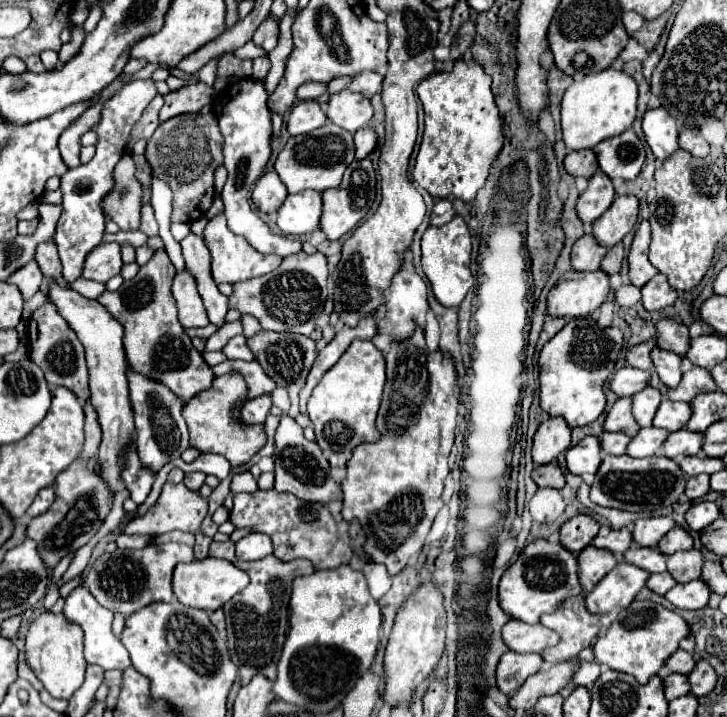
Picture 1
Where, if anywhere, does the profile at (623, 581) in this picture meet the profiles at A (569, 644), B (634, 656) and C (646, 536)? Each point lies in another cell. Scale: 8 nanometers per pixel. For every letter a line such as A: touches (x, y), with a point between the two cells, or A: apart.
A: touches (589, 609)
B: touches (628, 606)
C: apart

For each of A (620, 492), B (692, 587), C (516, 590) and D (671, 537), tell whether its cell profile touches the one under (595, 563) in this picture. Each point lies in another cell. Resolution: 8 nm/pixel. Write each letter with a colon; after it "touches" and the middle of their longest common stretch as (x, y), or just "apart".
A: apart
B: apart
C: touches (578, 574)
D: apart

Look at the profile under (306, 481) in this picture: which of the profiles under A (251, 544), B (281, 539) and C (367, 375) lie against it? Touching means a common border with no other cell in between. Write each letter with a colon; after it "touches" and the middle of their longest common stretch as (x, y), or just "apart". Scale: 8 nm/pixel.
A: apart
B: touches (299, 497)
C: touches (318, 445)

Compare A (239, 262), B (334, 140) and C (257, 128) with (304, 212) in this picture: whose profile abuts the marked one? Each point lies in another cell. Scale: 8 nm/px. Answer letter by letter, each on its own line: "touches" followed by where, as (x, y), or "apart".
A: apart
B: touches (306, 189)
C: touches (290, 236)

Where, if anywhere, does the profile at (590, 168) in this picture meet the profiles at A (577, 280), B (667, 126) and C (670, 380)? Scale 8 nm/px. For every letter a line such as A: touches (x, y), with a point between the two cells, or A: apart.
A: apart
B: apart
C: apart

